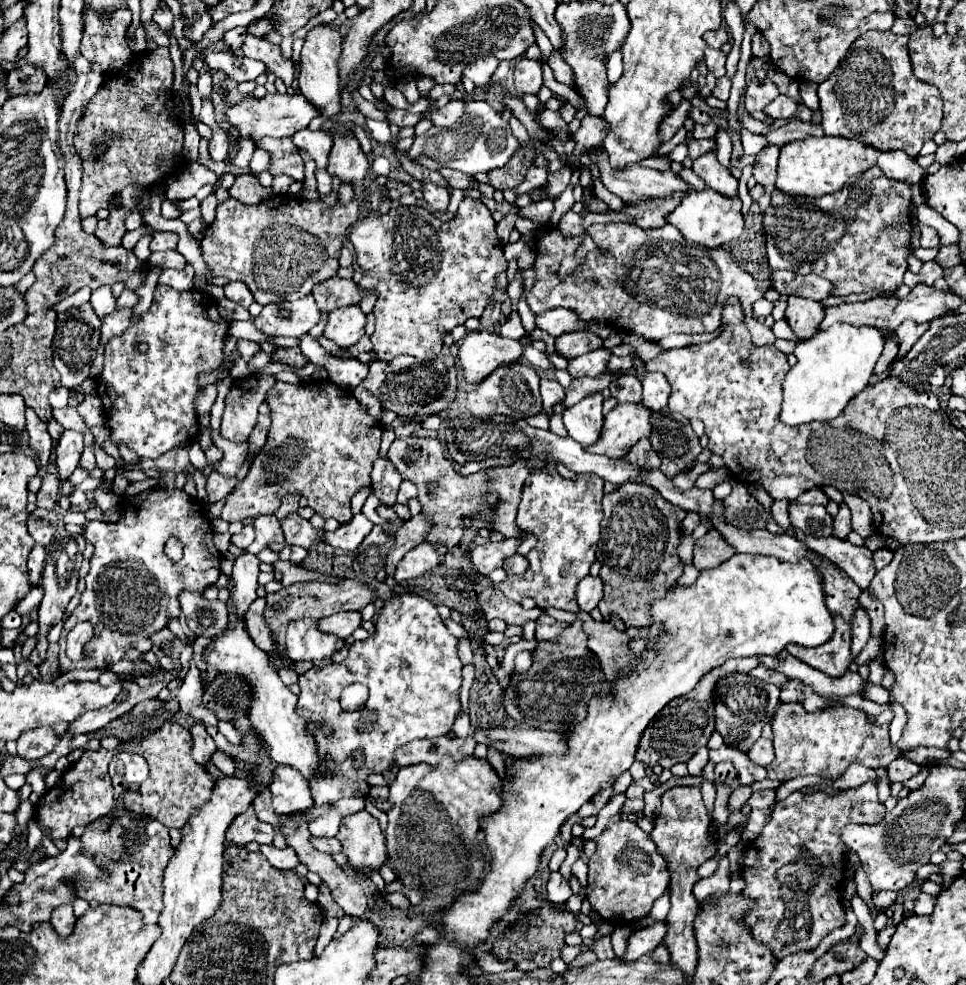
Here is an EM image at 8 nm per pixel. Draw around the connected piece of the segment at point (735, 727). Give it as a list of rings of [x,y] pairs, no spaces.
[[[731,673],[721,677],[715,683],[713,691],[715,699],[715,729],[725,737],[725,743],[731,747],[739,747],[743,751],[753,745],[761,737],[761,729],[767,721],[771,721],[777,705],[779,705],[779,687],[759,681],[747,673]]]

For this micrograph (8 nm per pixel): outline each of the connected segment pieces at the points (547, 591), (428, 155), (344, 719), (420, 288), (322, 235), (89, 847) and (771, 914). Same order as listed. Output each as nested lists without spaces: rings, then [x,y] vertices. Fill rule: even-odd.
[[[547,463],[539,473],[529,475],[523,483],[523,497],[517,509],[517,527],[537,537],[537,545],[525,555],[529,567],[523,575],[507,577],[503,583],[493,583],[509,599],[521,601],[525,597],[535,599],[537,607],[555,607],[577,613],[575,589],[577,583],[589,573],[595,561],[595,545],[599,541],[601,523],[601,499],[603,479],[599,475],[577,475],[575,479],[563,479],[557,469]]]
[[[471,101],[465,103],[465,113],[461,117],[459,129],[431,127],[425,135],[415,137],[415,143],[407,153],[409,157],[413,157],[429,169],[449,167],[467,175],[475,175],[505,167],[519,147],[521,143],[515,139],[515,135],[509,129],[509,123],[501,117],[501,113],[497,113],[487,101]]]
[[[403,593],[391,597],[377,619],[375,635],[365,641],[355,641],[349,647],[349,655],[343,663],[331,663],[327,667],[313,667],[299,675],[301,695],[297,701],[297,715],[309,721],[319,747],[319,757],[325,763],[327,777],[311,783],[311,793],[315,807],[335,803],[343,797],[359,797],[369,793],[367,777],[371,773],[381,773],[393,765],[393,749],[413,741],[447,735],[453,721],[461,709],[459,687],[461,687],[461,661],[457,657],[457,639],[443,625],[437,607],[423,597],[413,593]],[[345,683],[365,683],[369,687],[367,703],[355,711],[345,713],[339,705],[339,695]]]
[[[463,199],[461,201],[461,215],[457,215],[449,223],[443,223],[443,221],[435,219],[433,215],[429,215],[421,207],[397,207],[397,209],[389,211],[389,213],[385,213],[385,215],[367,217],[367,219],[359,221],[351,229],[349,241],[355,247],[355,259],[357,259],[357,265],[361,267],[361,271],[363,271],[363,279],[361,279],[359,285],[377,291],[377,303],[375,303],[375,309],[373,309],[373,315],[375,315],[375,333],[371,335],[371,343],[373,343],[375,353],[379,355],[379,359],[389,361],[389,359],[393,359],[397,355],[413,355],[413,357],[423,359],[423,361],[435,359],[439,355],[441,347],[443,347],[443,335],[445,333],[449,333],[455,325],[463,325],[469,317],[481,317],[481,313],[485,311],[487,305],[503,303],[507,299],[507,291],[497,291],[495,289],[495,277],[507,269],[507,261],[503,257],[503,243],[501,243],[501,239],[495,233],[495,221],[493,221],[489,209],[479,199]]]
[[[231,197],[217,207],[215,221],[205,229],[201,255],[217,277],[243,281],[259,305],[295,301],[297,297],[309,295],[317,281],[329,279],[337,273],[341,247],[347,241],[351,223],[357,223],[357,217],[357,199],[351,199],[347,205],[341,205],[339,201],[335,205],[327,205],[323,199],[307,201],[299,197],[269,197],[257,205],[243,205]]]
[[[115,807],[111,809],[109,815],[89,823],[81,835],[81,851],[89,855],[93,855],[93,859],[103,865],[103,877],[97,881],[79,881],[68,880],[69,889],[73,889],[73,893],[85,901],[89,901],[89,905],[97,907],[99,903],[107,903],[107,905],[125,905],[131,909],[137,909],[143,915],[143,923],[157,923],[157,917],[163,909],[163,901],[161,901],[161,873],[169,861],[169,855],[173,855],[173,847],[169,845],[169,835],[167,835],[167,827],[161,825],[157,819],[151,817],[129,817],[129,815],[117,815]]]
[[[871,779],[857,789],[847,789],[829,795],[827,791],[813,789],[813,793],[791,793],[785,801],[771,807],[771,819],[763,833],[745,851],[741,875],[745,879],[743,897],[755,901],[755,907],[745,913],[745,921],[751,927],[751,935],[757,943],[767,945],[771,953],[781,961],[783,957],[799,951],[815,951],[823,937],[833,929],[845,925],[845,911],[841,905],[841,887],[845,883],[845,861],[841,829],[847,823],[877,823],[885,817],[885,807],[877,799],[877,779]]]

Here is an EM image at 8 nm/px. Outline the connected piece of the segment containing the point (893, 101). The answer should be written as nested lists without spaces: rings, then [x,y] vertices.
[[[867,31],[857,37],[841,59],[839,67],[819,85],[817,95],[821,101],[821,127],[825,135],[833,137],[853,137],[857,141],[865,141],[865,145],[875,145],[879,151],[901,149],[909,157],[917,157],[923,143],[933,139],[937,129],[941,127],[941,95],[933,85],[925,85],[923,81],[913,79],[913,69],[909,65],[907,53],[909,35],[893,35],[891,31]]]

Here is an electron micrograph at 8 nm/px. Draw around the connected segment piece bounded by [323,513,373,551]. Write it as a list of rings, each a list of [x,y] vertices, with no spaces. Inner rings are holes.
[[[357,513],[349,523],[341,525],[335,533],[325,531],[323,541],[343,551],[355,551],[359,543],[365,539],[365,535],[371,531],[371,527],[371,521],[363,513]]]

